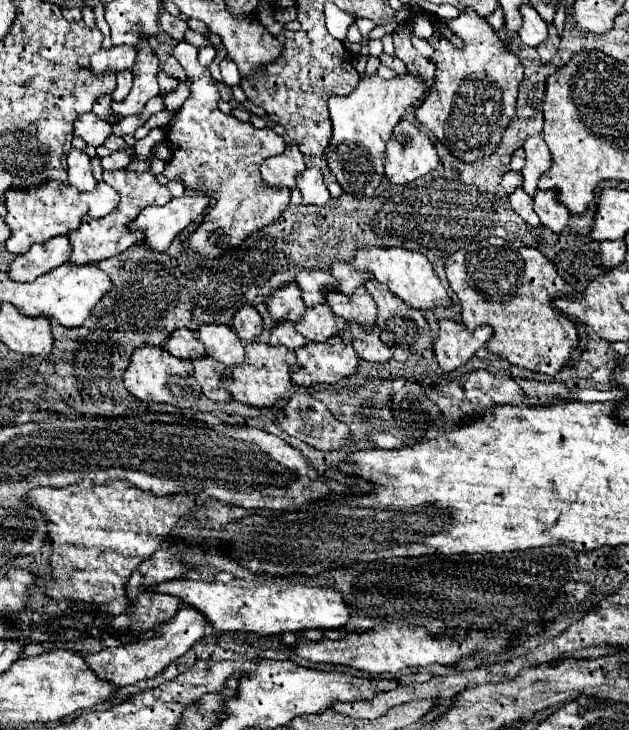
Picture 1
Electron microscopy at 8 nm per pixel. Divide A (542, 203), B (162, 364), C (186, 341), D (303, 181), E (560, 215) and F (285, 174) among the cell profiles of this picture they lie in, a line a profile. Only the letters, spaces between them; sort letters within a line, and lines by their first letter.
A E
B
C
D
F

